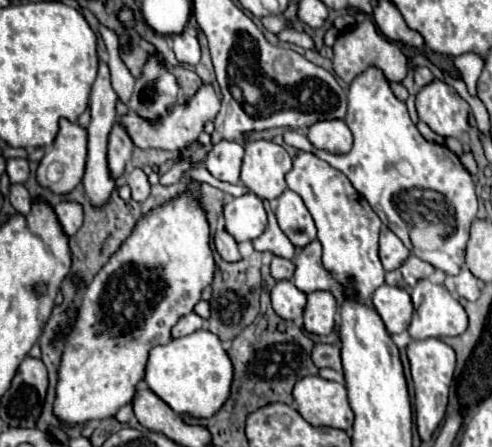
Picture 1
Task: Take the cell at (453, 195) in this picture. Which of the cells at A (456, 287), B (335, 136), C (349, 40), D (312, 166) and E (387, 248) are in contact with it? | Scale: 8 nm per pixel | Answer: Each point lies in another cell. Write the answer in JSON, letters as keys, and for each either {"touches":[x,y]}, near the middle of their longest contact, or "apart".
{"A":{"touches":[455,274]},"B":{"touches":[329,151]},"C":{"touches":[367,69]},"D":{"touches":[347,180]},"E":{"touches":[398,237]}}

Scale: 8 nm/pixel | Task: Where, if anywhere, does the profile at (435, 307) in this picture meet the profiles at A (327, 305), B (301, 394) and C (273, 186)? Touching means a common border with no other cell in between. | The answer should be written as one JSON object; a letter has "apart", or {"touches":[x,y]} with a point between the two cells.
{"A":"apart","B":"apart","C":"apart"}

